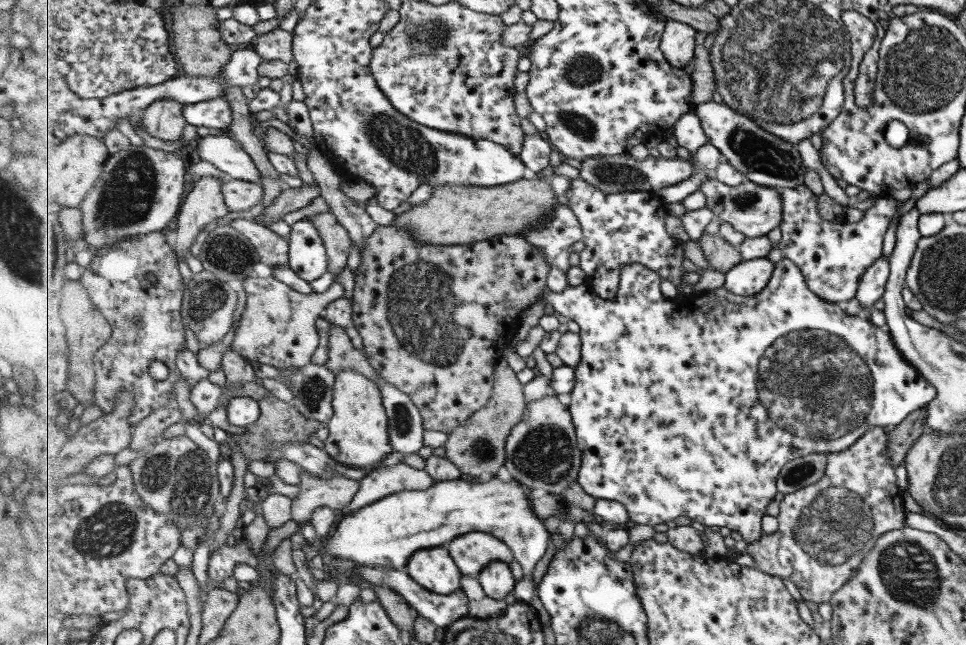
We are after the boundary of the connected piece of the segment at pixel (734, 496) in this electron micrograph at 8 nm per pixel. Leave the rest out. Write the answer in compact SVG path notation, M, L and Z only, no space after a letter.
M788 258L776 263L773 277L760 293L749 296L741 296L727 287L721 287L699 295L682 294L670 299L661 292L663 280L648 266L633 263L619 274L619 290L615 298L605 300L587 284L569 286L563 292L546 287L540 298L545 304L551 304L563 320L571 319L580 325L581 365L575 369L576 385L566 399L576 424L578 447L583 453L577 483L595 500L615 500L623 504L629 512L631 524L657 526L684 516L704 526L730 528L737 531L748 545L756 543L766 534L763 522L767 516L767 506L779 494L777 480L788 462L811 453L841 452L851 447L870 427L892 428L910 412L924 408L935 398L934 386L901 358L886 330L873 325L869 318L863 320L857 315L847 316L837 303L818 297L808 288L801 267Z

